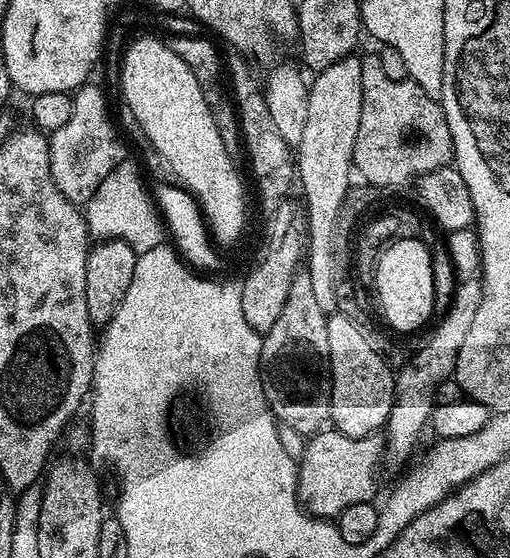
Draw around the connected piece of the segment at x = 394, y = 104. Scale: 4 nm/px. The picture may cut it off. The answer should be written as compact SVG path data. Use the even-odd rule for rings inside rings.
M378 55L364 56L362 66L362 112L358 118L358 134L352 151L355 171L365 180L365 185L373 184L376 188L404 188L417 178L430 174L439 168L447 168L453 163L452 139L450 126L446 126L444 107L432 96L427 87L412 80L394 81L386 78Z

